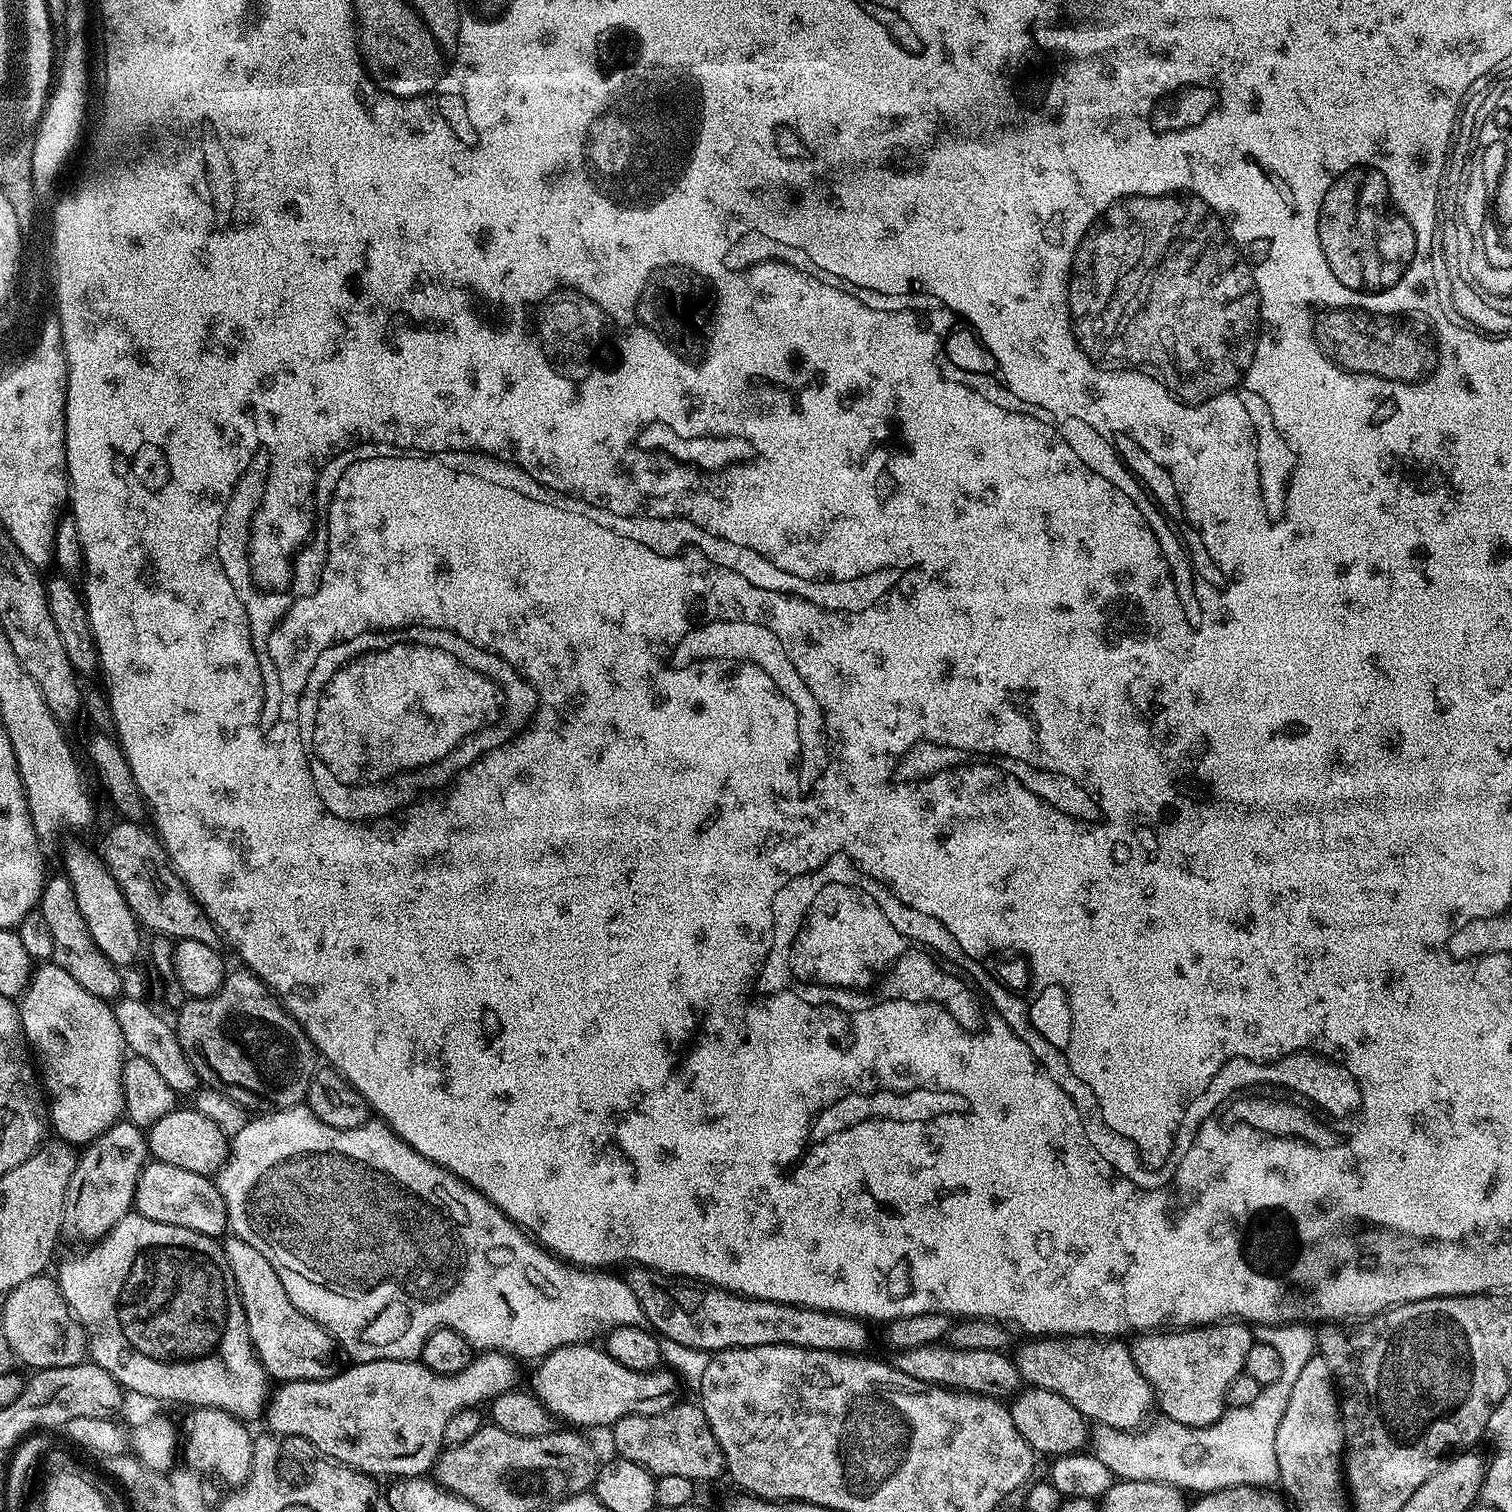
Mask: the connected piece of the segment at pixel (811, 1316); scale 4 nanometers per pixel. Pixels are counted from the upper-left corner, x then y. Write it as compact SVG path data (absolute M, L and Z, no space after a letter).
M632 1266L627 1271L629 1272L623 1273L622 1278L628 1283L630 1290L634 1290L634 1298L638 1298L638 1306L642 1306L645 1321L665 1341L668 1339L672 1344L681 1344L684 1348L693 1348L696 1352L711 1354L721 1352L727 1348L789 1344L790 1346L802 1346L810 1350L860 1354L865 1351L864 1347L868 1344L869 1325L859 1316L843 1316L841 1312L814 1310L797 1304L783 1304L782 1302L770 1302L769 1300L759 1300L749 1296L739 1296L738 1293L725 1288L705 1284L703 1280L669 1276L666 1272L655 1272L653 1268Z

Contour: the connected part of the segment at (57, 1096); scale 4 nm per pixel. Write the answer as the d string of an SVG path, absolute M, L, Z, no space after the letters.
M45 962L37 967L28 982L28 989L19 997L18 1007L22 1018L24 1039L35 1063L43 1091L50 1101L50 1128L65 1144L87 1146L108 1128L115 1126L124 1116L122 1094L122 1066L126 1049L122 1030L118 1030L116 1013L111 1003L107 1004L95 992L86 990L56 964Z

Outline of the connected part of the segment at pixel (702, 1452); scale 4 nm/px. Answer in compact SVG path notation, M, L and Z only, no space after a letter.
M678 1402L658 1414L627 1416L611 1425L610 1432L616 1447L615 1455L621 1460L638 1462L638 1466L655 1477L679 1474L682 1478L703 1482L725 1475L724 1455L718 1446L718 1438L714 1438L714 1430L710 1422L706 1422L706 1414L699 1403Z

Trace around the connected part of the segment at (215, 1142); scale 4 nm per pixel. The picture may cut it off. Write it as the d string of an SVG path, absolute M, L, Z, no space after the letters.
M177 1106L170 1114L166 1114L166 1118L158 1118L158 1122L154 1122L151 1128L147 1129L146 1143L153 1161L161 1160L170 1166L179 1166L181 1170L190 1170L193 1174L202 1174L209 1178L215 1177L223 1168L230 1151L228 1135L217 1124L210 1122L210 1118L206 1118L206 1114L199 1112L195 1106Z

